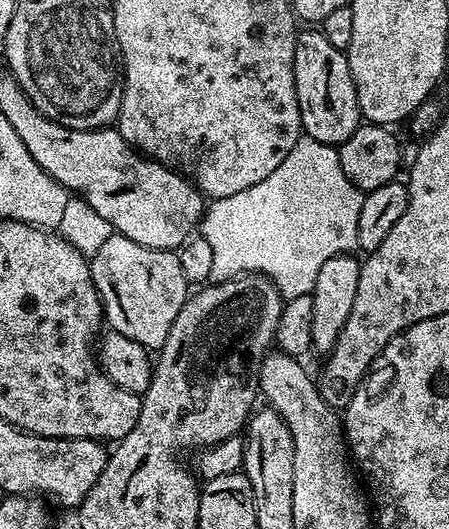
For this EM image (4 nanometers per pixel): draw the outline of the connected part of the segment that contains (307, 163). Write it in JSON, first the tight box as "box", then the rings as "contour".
{"box":[199,136,363,300],"contour":[[[302,136],[295,144],[295,148],[291,148],[291,152],[287,152],[287,160],[283,160],[283,164],[279,164],[279,168],[275,168],[275,172],[271,172],[271,176],[267,176],[267,180],[259,180],[259,184],[254,184],[252,188],[247,188],[244,192],[235,192],[235,196],[212,199],[206,205],[205,215],[201,217],[199,234],[200,237],[207,240],[208,246],[211,247],[211,279],[213,282],[225,282],[229,278],[239,278],[244,273],[262,274],[264,278],[270,278],[276,284],[282,299],[288,300],[295,296],[312,294],[315,288],[315,279],[319,276],[319,268],[323,268],[323,264],[327,264],[327,260],[331,260],[333,256],[339,256],[358,249],[359,208],[363,208],[362,191],[353,186],[351,180],[347,180],[347,176],[343,176],[343,168],[339,164],[337,150],[314,138]]]}

